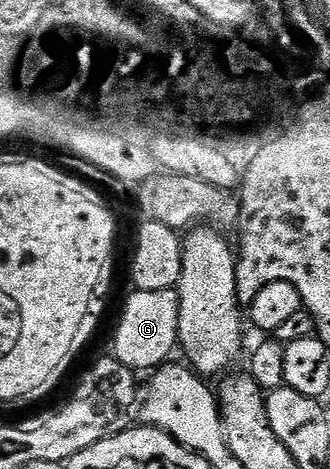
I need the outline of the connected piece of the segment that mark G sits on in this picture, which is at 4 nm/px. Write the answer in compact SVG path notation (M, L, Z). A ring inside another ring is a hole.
M175 288L148 292L135 290L132 293L119 316L119 325L115 328L114 359L132 370L154 370L172 359L171 351L179 344L179 293Z

